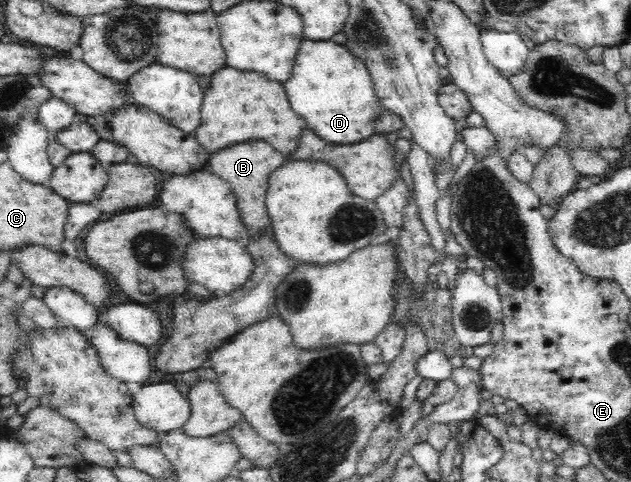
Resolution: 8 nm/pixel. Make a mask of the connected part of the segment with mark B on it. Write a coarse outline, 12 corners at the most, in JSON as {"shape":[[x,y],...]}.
{"shape":[[267,141],[215,152],[207,170],[231,186],[252,236],[271,225],[266,193],[286,156]]}

